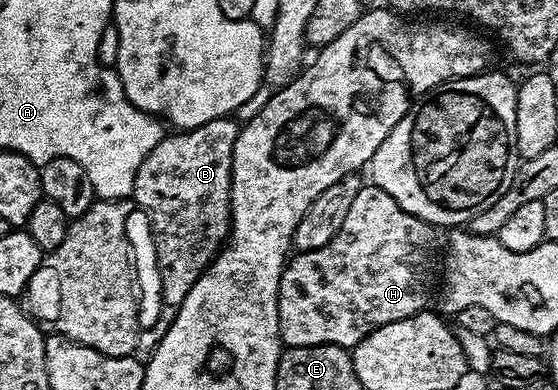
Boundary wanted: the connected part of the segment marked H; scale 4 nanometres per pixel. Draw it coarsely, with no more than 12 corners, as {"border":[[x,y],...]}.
{"border":[[365,183],[278,290],[281,341],[351,350],[425,311],[433,225]]}

